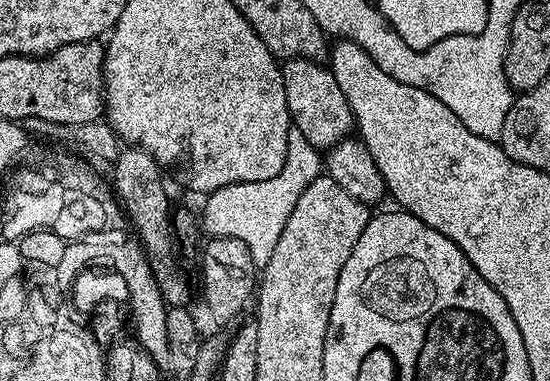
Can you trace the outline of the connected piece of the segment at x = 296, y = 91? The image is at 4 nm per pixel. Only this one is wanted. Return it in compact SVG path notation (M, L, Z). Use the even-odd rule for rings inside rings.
M291 57L281 65L281 74L292 128L303 131L303 139L307 139L307 143L311 143L318 151L328 151L332 145L354 132L354 114L328 67L302 57Z

